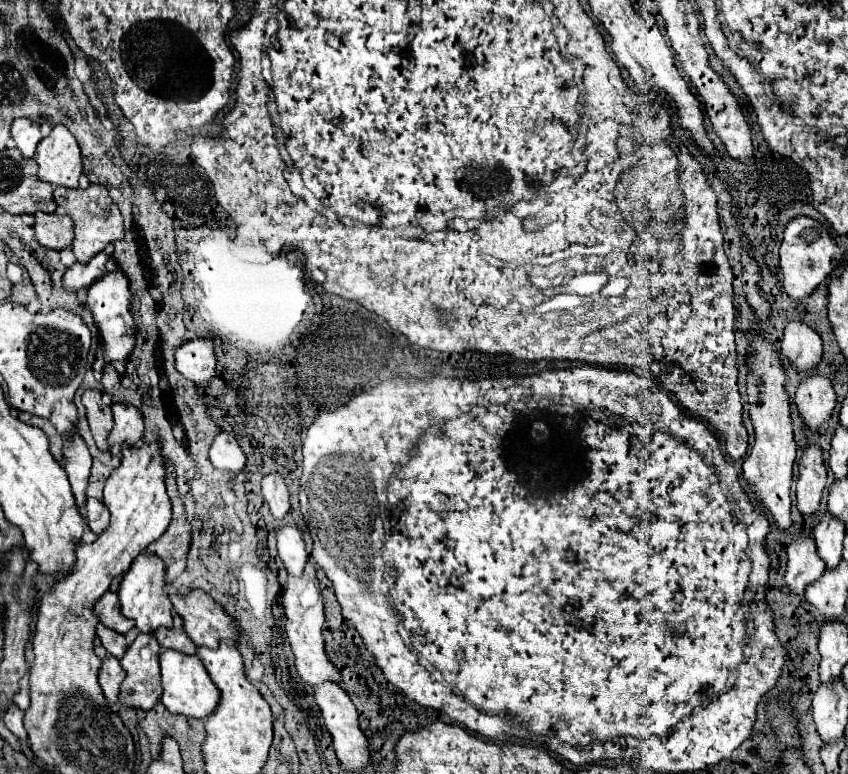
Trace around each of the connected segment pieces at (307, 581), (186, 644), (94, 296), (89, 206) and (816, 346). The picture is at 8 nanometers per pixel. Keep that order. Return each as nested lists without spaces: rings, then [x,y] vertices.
[[[308,561],[304,577],[288,577],[288,585],[282,595],[282,607],[286,613],[286,635],[290,641],[290,647],[296,655],[296,669],[298,675],[310,685],[320,685],[324,681],[342,683],[342,677],[338,669],[328,661],[328,655],[324,651],[324,637],[322,637],[322,623],[324,623],[324,607],[320,597],[320,585],[316,579],[316,569],[312,561]]]
[[[174,613],[174,625],[170,629],[158,629],[156,631],[156,639],[164,649],[182,651],[188,655],[196,653],[196,645],[192,643],[188,633],[184,631],[184,621],[180,621],[178,613]]]
[[[116,269],[112,273],[106,273],[100,277],[100,281],[94,281],[88,289],[88,309],[94,315],[94,321],[100,329],[102,343],[106,347],[106,361],[124,361],[130,351],[134,349],[134,335],[136,335],[136,325],[130,313],[130,303],[132,303],[132,293],[128,289],[128,277],[122,269]]]
[[[90,183],[86,189],[64,189],[56,187],[54,199],[58,207],[66,209],[66,213],[74,219],[74,241],[72,241],[72,251],[80,263],[90,261],[96,253],[100,253],[108,243],[114,243],[124,237],[124,225],[122,225],[122,215],[120,209],[112,203],[108,189],[104,185]]]
[[[788,321],[784,327],[784,339],[780,343],[780,353],[792,363],[800,373],[810,373],[818,367],[822,357],[820,335],[804,321]]]

